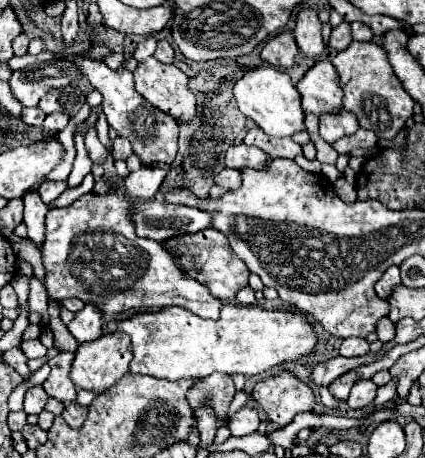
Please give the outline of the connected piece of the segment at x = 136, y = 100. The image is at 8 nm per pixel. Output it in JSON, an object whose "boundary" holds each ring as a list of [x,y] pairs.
{"boundary":[[[71,55],[69,57],[73,63],[77,63],[77,67],[81,69],[81,73],[89,79],[89,83],[101,91],[103,95],[103,111],[107,117],[107,123],[111,125],[111,129],[119,135],[119,137],[127,137],[133,145],[133,153],[141,159],[141,163],[145,167],[153,165],[153,163],[165,163],[171,165],[175,155],[177,155],[177,135],[179,135],[179,125],[175,119],[171,119],[171,115],[155,109],[151,103],[147,103],[133,87],[133,73],[131,71],[113,71],[109,69],[105,63],[101,61],[93,61],[93,59],[83,59],[79,55]]]}

